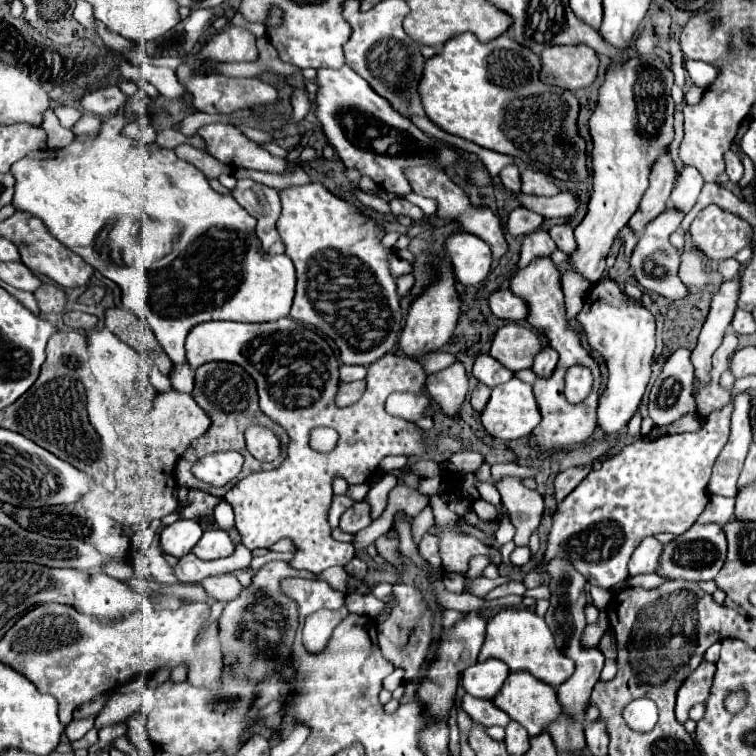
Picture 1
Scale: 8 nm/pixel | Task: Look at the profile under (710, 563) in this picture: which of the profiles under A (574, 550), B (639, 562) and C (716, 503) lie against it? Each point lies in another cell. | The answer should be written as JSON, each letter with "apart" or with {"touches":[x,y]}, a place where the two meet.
{"A":{"touches":[686,530]},"B":{"touches":[658,558]},"C":{"touches":[710,522]}}

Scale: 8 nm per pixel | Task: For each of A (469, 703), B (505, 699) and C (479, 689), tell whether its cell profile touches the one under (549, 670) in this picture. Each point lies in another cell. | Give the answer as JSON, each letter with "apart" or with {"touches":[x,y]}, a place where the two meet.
{"A":"apart","B":{"touches":[535,677]},"C":{"touches":[499,660]}}

